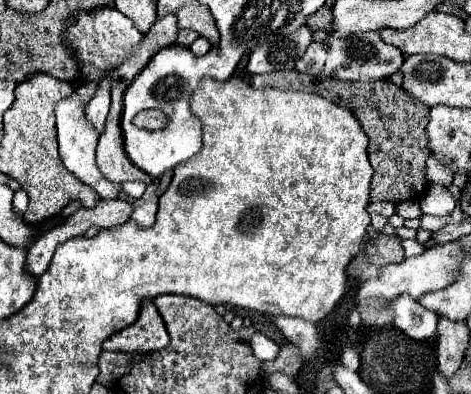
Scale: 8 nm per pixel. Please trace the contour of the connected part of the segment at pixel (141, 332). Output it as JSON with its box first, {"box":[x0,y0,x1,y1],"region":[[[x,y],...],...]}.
{"box":[102,302,168,352],"region":[[[144,302],[138,320],[132,326],[110,336],[102,344],[102,350],[150,352],[150,350],[162,350],[164,346],[168,346],[168,332],[164,328],[164,320],[152,302]]]}

